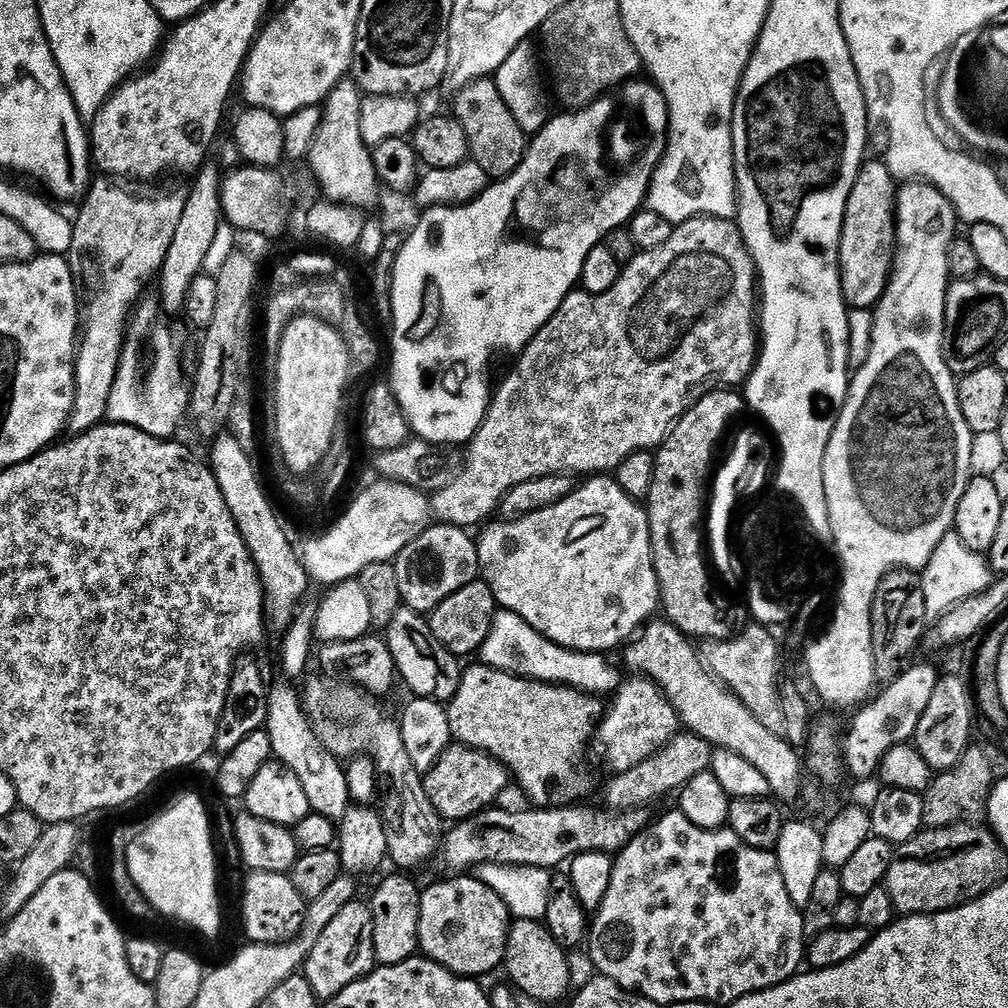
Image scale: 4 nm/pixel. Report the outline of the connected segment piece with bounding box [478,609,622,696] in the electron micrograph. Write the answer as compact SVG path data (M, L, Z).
M499 609L496 612L490 634L480 648L478 658L483 667L523 676L524 679L576 688L588 695L611 695L622 683L619 672L607 662L608 658L603 653L578 652L564 648L535 631L520 615L508 609Z

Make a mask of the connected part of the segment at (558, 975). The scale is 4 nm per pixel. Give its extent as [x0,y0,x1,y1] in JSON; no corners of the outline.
[504,919,572,1003]

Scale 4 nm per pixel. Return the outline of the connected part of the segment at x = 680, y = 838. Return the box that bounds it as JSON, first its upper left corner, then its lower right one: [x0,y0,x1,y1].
[590,810,806,1006]

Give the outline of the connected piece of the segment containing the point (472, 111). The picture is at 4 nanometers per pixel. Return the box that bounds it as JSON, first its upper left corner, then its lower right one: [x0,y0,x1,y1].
[454,79,530,178]

